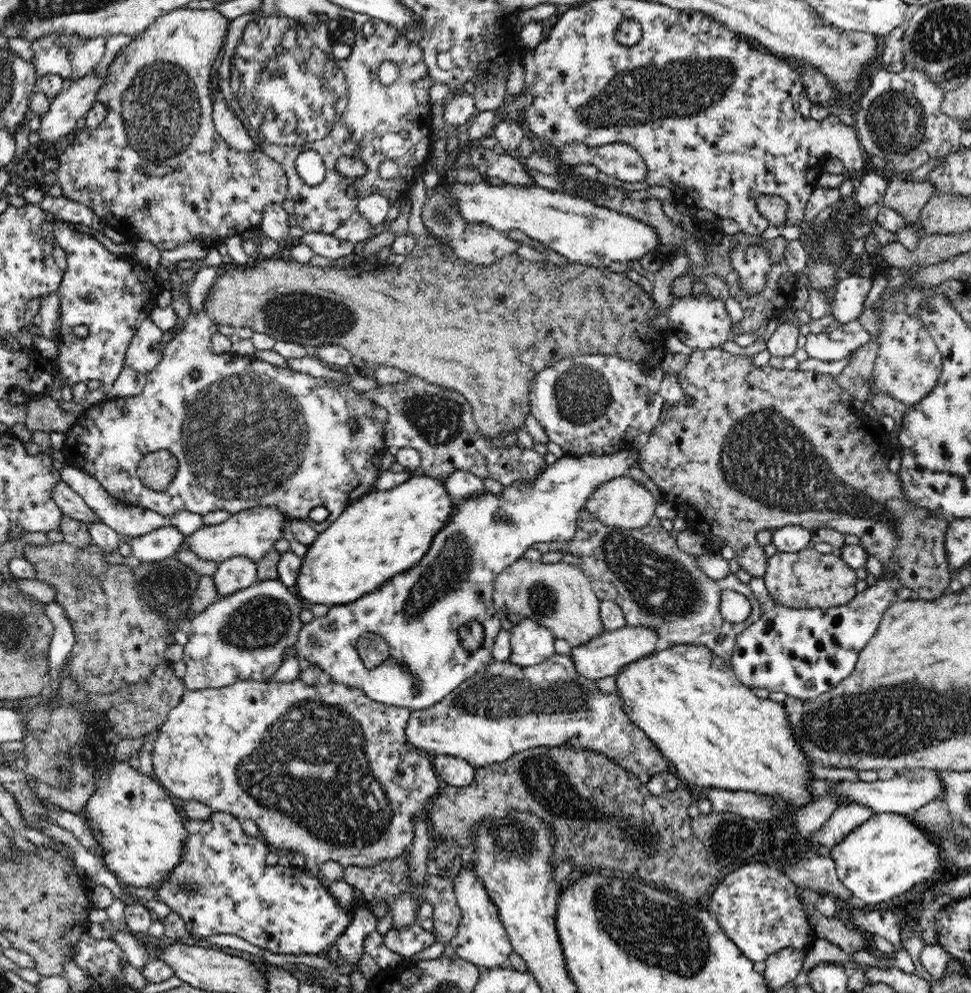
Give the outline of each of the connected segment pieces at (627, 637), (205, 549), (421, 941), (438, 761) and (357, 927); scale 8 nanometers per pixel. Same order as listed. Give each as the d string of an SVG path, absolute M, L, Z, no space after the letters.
M624 625L618 630L604 632L604 634L588 640L587 643L572 647L568 655L575 663L578 673L586 679L598 682L606 680L608 676L617 675L627 667L627 664L654 654L658 639L659 636L655 628L646 628L645 626L634 628Z
M256 506L230 515L220 524L200 527L185 537L184 547L193 550L202 560L220 563L232 556L245 556L256 562L272 550L276 540L283 537L283 522L291 520L275 506Z
M420 922L394 929L392 927L383 935L384 946L392 952L402 955L403 957L412 957L418 952L434 945L436 933L425 931L420 927Z
M435 755L431 763L436 774L448 785L463 787L474 780L475 768L460 757Z
M354 906L351 923L336 940L339 956L346 966L358 966L359 958L364 954L365 938L376 932L377 920L367 906Z

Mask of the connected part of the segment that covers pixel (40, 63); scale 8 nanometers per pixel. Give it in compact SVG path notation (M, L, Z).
M46 34L40 36L38 40L32 40L32 63L36 69L36 85L40 82L43 76L48 74L56 74L64 78L67 82L78 80L82 76L86 76L88 72L92 72L94 67L102 56L106 54L104 51L106 38L98 36L98 38L80 38L75 34Z

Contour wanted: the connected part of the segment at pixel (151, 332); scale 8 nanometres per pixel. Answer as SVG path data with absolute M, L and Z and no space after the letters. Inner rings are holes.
M149 318L146 319L126 350L125 366L142 374L149 373L162 358L162 345L165 340L163 331Z

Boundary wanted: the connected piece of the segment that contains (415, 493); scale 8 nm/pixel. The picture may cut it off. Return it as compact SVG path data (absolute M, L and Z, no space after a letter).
M418 472L410 480L392 490L373 490L351 501L338 518L318 533L316 540L307 547L295 582L297 595L308 606L336 606L354 602L360 596L380 588L380 584L390 580L394 574L406 572L420 562L424 552L430 548L436 532L448 522L454 507L455 501L448 496L443 479L434 479Z

